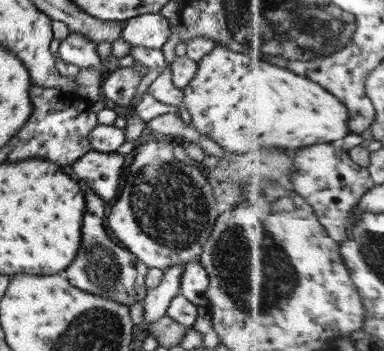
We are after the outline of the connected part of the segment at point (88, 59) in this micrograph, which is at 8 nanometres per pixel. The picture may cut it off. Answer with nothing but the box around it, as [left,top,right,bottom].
[57,32,105,75]

